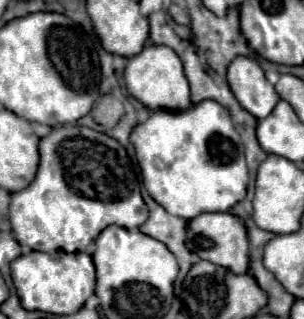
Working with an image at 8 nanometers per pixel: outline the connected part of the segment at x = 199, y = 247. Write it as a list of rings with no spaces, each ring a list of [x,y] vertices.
[[[199,214],[197,218],[189,220],[187,226],[187,248],[195,252],[199,258],[219,264],[235,274],[245,274],[249,268],[249,240],[245,232],[245,224],[229,214]]]

